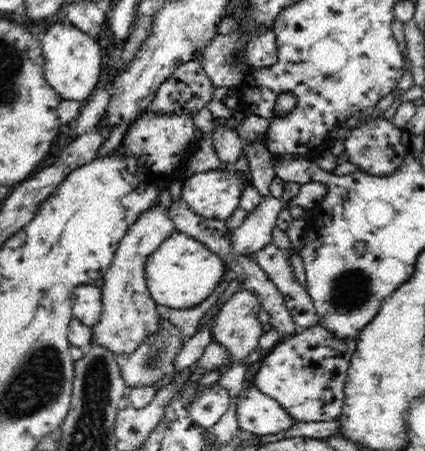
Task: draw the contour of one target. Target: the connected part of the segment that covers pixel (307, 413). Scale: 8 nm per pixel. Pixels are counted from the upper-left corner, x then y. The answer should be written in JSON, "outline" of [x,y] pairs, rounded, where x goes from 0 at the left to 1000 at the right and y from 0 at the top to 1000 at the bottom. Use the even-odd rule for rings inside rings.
{"outline":[[[751,718],[718,727],[708,738],[668,749],[624,783],[598,831],[600,856],[631,880],[647,885],[664,907],[696,936],[774,936],[795,929],[814,880],[814,836],[826,814],[828,783],[809,754],[767,734]]]}

